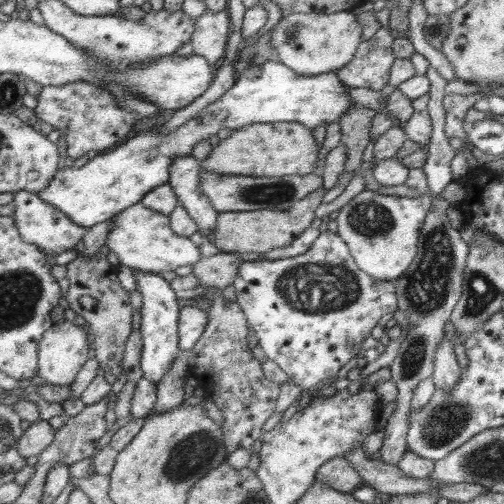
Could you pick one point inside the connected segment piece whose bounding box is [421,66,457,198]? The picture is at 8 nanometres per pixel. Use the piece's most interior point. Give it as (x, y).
(437, 168)

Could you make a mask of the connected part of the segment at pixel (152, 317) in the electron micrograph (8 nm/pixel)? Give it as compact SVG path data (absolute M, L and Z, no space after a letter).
M136 269L133 274L136 277L138 292L142 294L142 323L139 328L143 342L140 356L142 377L158 384L162 376L172 367L174 359L181 354L178 348L178 324L181 306L178 304L178 297L172 290L170 283L159 273Z

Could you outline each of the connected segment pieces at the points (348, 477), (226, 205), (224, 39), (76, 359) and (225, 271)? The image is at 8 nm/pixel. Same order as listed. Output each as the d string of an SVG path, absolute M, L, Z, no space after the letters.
M343 457L332 458L322 463L314 480L326 483L343 493L351 493L365 484L358 471Z
M200 170L198 177L202 195L208 198L211 206L218 213L242 213L264 209L284 212L323 186L323 178L316 175L316 172L305 176L252 177L217 174L214 171Z
M227 10L206 11L194 21L191 42L194 55L204 57L211 65L224 56L232 25Z
M64 320L48 328L38 342L37 375L52 385L68 385L73 382L79 370L85 365L90 350L91 339L84 327L77 327Z
M221 252L215 256L202 258L192 265L192 273L205 291L218 288L219 291L230 286L242 264L238 254Z

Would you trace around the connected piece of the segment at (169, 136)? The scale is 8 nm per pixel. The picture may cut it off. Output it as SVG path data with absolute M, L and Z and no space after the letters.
M237 59L234 84L216 102L190 117L190 121L168 133L160 133L158 129L142 132L112 152L96 155L82 168L59 170L50 186L40 190L37 196L87 231L91 226L111 220L126 208L141 203L154 188L167 184L172 162L176 158L192 156L192 150L200 140L209 140L221 128L234 130L250 123L299 122L314 130L316 126L338 122L352 105L354 102L346 94L346 85L334 72L302 75L278 60L248 65L248 62Z

